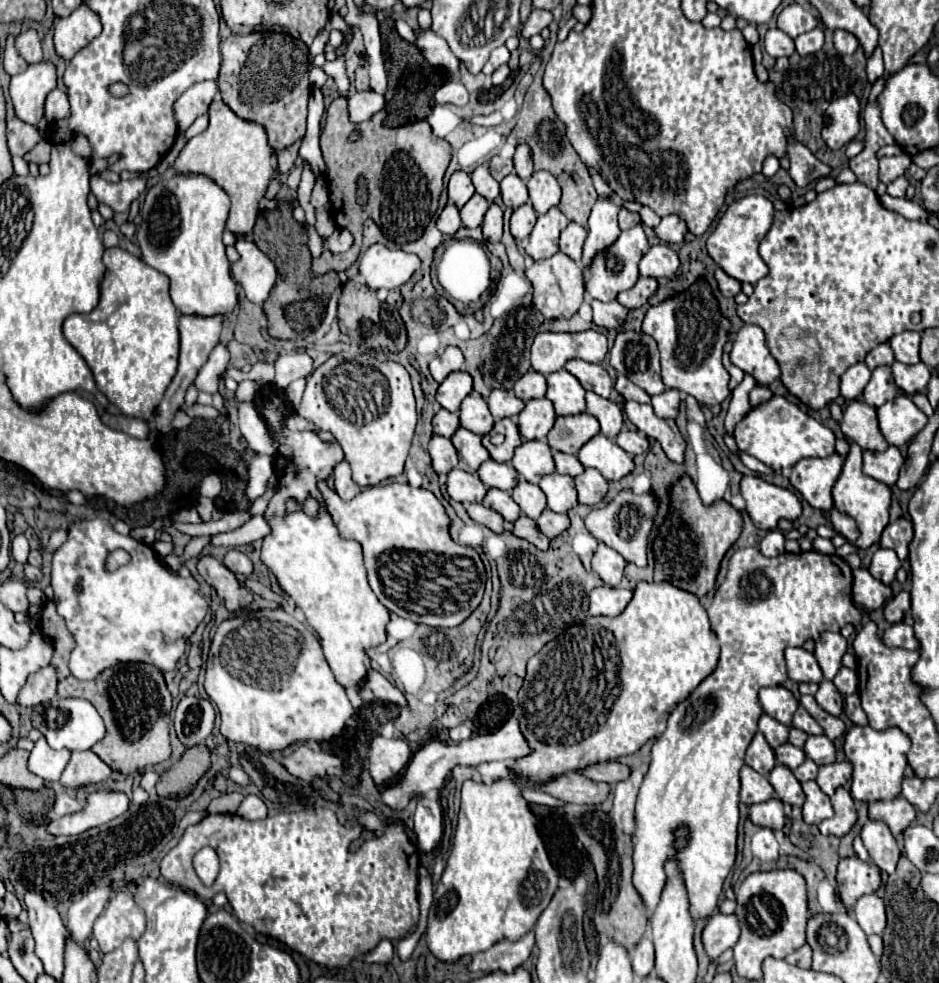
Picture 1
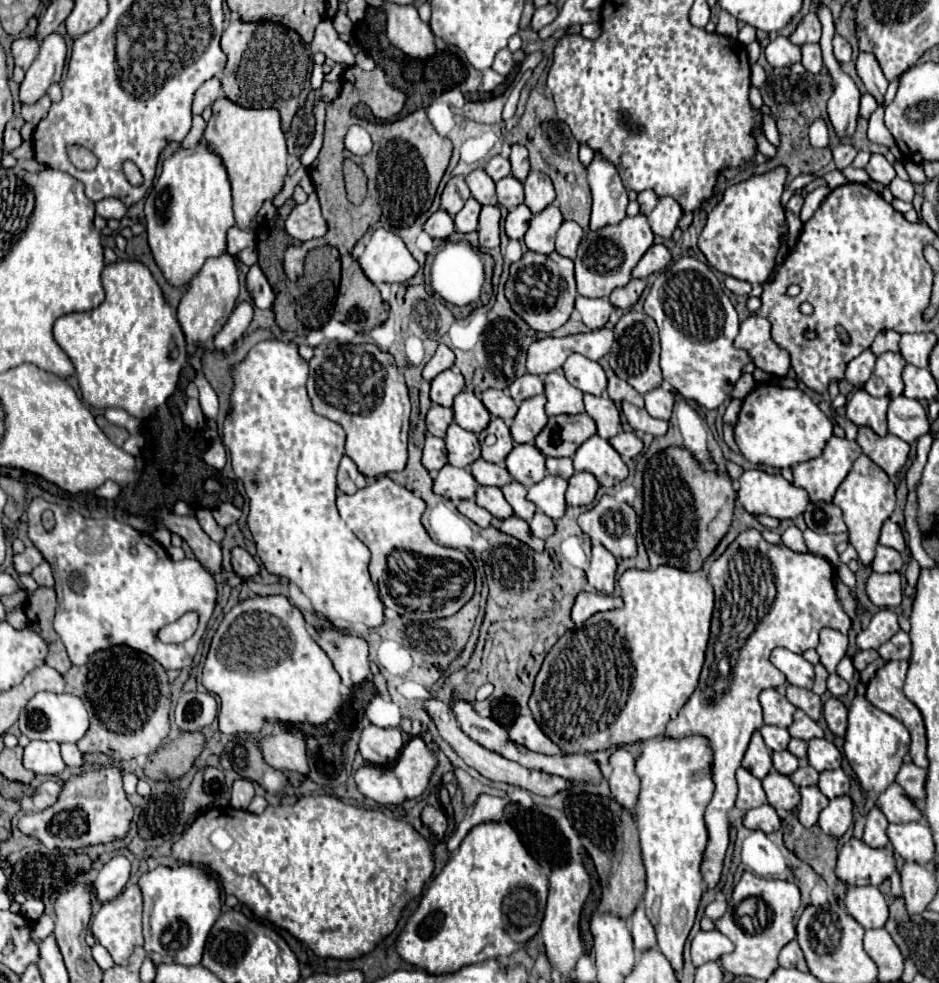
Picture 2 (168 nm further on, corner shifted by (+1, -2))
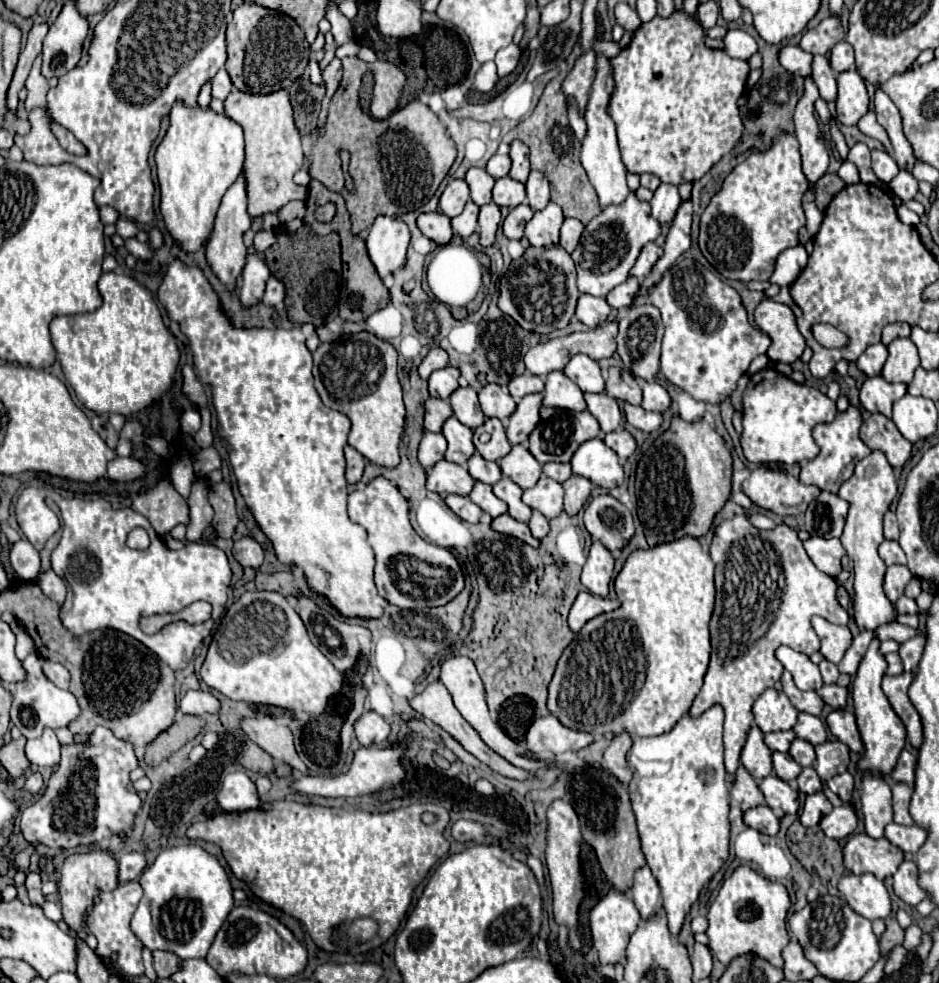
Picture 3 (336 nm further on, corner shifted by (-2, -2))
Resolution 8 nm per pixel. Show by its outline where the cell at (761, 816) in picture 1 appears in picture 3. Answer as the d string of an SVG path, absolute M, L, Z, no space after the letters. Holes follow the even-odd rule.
M760 804L752 810L746 810L744 822L746 822L746 826L750 826L762 834L768 834L768 836L778 834L778 826L780 826L778 818L774 816L774 812L766 804Z

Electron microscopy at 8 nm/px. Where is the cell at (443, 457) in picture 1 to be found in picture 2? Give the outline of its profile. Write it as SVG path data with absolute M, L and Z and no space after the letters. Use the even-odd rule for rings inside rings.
M427 434L425 436L425 448L423 448L423 458L421 464L431 472L439 472L447 464L447 450L445 450L445 440Z

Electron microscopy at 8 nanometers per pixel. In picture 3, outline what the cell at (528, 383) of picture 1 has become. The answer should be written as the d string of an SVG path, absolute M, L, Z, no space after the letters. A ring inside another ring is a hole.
M526 372L526 374L516 376L514 380L510 380L508 388L510 388L510 394L512 394L514 402L520 402L520 398L526 396L526 394L542 392L544 390L544 380L540 376L534 376L534 374Z

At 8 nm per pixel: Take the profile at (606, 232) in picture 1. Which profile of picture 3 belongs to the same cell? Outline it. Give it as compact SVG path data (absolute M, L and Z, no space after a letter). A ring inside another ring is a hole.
M598 54L598 64L596 64L596 80L594 80L594 88L590 92L590 100L588 100L588 108L586 108L586 124L588 124L588 134L582 142L582 154L580 154L580 162L592 182L592 186L598 192L600 198L600 208L604 210L606 206L620 206L624 204L624 200L628 198L630 190L626 184L626 168L620 160L620 150L618 150L618 142L616 142L616 128L614 122L610 120L610 116L606 114L606 104L610 100L610 92L614 90L614 80L612 80L612 72L610 72L610 64L608 58Z

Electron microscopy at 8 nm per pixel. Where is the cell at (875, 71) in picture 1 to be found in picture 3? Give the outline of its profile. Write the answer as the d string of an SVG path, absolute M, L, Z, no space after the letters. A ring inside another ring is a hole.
M868 110L868 114L864 114L864 118L860 118L860 122L858 122L858 128L860 128L860 130L866 134L866 136L880 140L880 142L884 144L886 152L888 152L890 156L894 156L892 142L890 142L890 138L888 138L886 130L884 130L884 128L878 124L878 120L876 120L876 112L874 112L874 110Z

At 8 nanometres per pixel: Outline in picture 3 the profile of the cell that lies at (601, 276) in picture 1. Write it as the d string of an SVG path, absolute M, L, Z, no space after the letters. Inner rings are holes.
M634 194L626 204L604 208L582 232L578 248L572 252L578 272L578 290L592 296L606 296L612 288L630 276L640 250L660 236L660 224L650 216L650 204L640 202Z

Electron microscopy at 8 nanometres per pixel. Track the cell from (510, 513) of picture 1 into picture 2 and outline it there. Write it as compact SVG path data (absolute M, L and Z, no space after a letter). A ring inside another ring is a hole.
M479 486L477 488L477 498L475 502L483 508L487 508L487 512L491 512L495 518L499 520L505 520L509 518L513 512L511 512L511 506L507 504L503 492L497 488L497 486Z

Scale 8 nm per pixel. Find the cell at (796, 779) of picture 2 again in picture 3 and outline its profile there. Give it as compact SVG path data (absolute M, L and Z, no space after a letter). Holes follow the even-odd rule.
M802 768L802 772L800 772L800 776L796 778L796 782L798 782L798 790L804 792L804 794L822 790L822 780L820 780L820 776L816 774L814 768Z

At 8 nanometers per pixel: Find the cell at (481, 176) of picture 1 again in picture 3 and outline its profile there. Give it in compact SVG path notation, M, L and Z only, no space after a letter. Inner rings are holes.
M470 168L466 172L466 178L464 178L470 186L470 198L478 204L478 206L484 206L484 204L490 204L492 202L492 188L494 188L494 178L482 170L482 168Z

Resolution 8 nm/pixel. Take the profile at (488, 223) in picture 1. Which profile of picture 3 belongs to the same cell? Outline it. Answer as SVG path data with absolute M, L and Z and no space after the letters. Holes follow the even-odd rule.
M494 202L482 206L482 208L480 208L480 216L478 216L480 244L482 244L482 248L494 246L498 224L500 224L500 208L498 208Z

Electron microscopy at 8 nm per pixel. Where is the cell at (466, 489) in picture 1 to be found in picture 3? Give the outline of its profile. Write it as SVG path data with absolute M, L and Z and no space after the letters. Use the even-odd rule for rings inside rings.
M442 460L428 472L426 488L432 490L432 492L438 492L438 494L446 492L446 494L468 496L474 482L476 480L470 476L470 472L464 466Z

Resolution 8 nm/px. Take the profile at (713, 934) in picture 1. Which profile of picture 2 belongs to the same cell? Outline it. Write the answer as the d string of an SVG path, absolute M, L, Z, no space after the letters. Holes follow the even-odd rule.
M717 930L699 932L691 942L691 962L693 966L701 966L711 960L719 960L723 954L733 952L735 946L727 936Z

